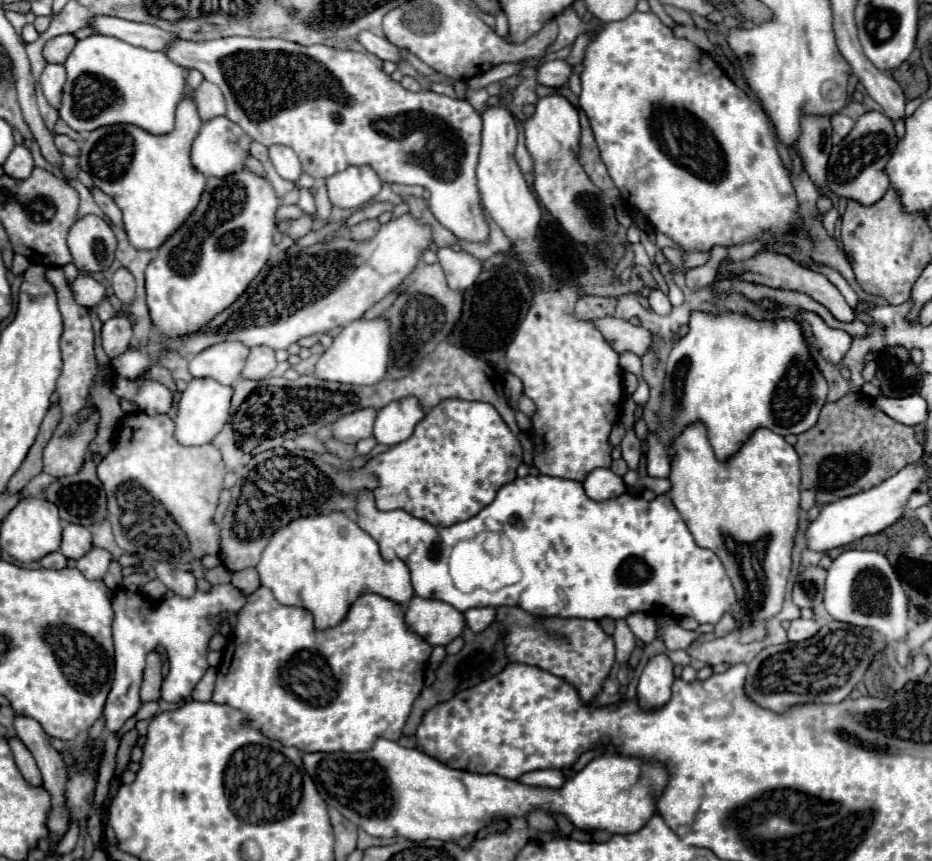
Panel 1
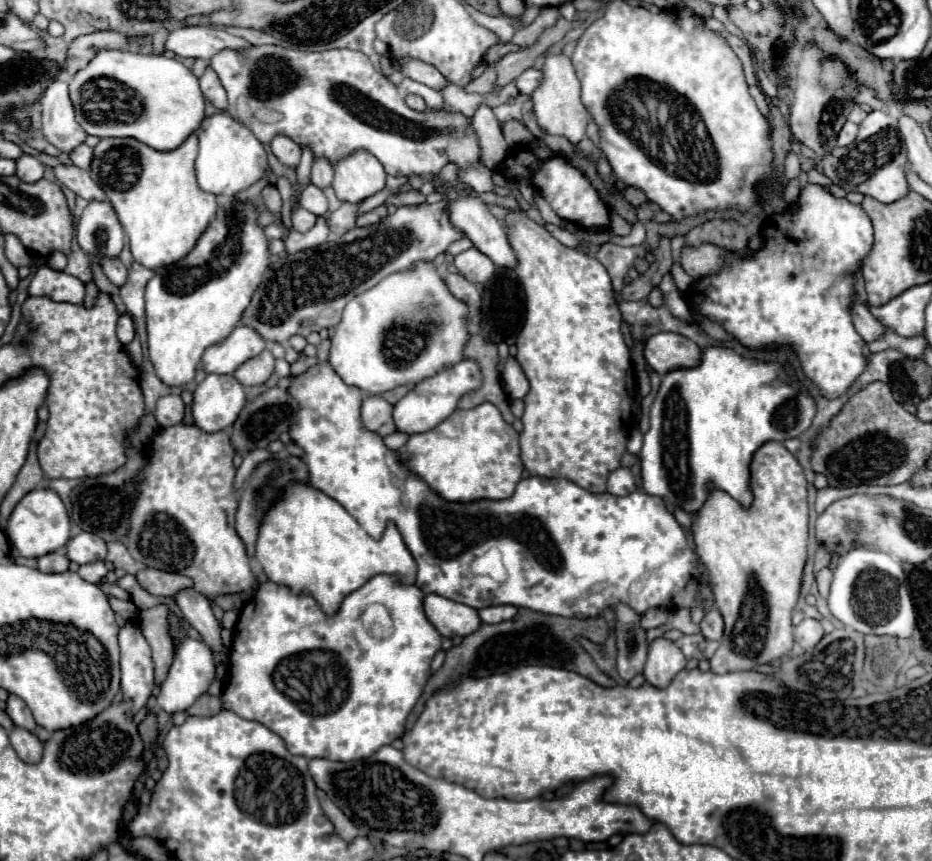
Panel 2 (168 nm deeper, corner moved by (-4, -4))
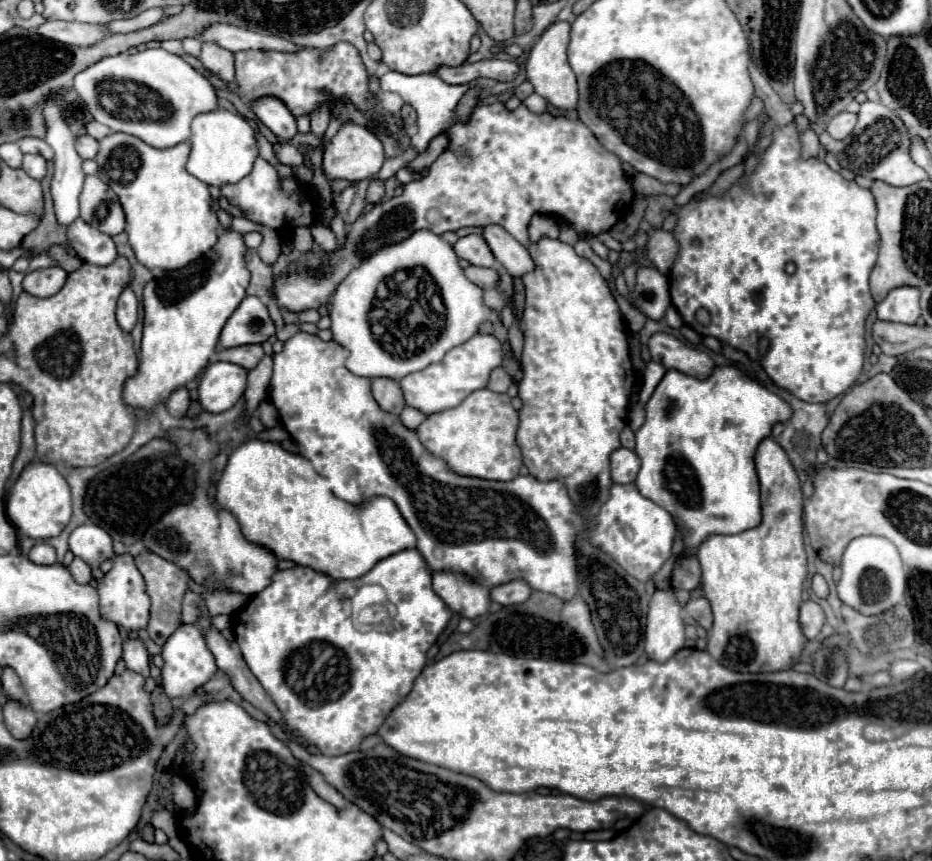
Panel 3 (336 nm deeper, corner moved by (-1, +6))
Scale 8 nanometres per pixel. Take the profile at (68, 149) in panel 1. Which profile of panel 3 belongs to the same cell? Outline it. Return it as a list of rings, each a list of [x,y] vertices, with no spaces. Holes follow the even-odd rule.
[[[79,135],[75,149],[81,159],[95,159],[95,155],[99,151],[99,143],[97,143],[97,139],[93,139],[89,135]]]

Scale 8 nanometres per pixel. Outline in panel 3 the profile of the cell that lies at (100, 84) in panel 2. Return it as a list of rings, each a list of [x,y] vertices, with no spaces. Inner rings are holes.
[[[161,47],[145,49],[135,55],[119,53],[103,57],[77,73],[73,89],[95,121],[113,131],[135,135],[157,149],[167,149],[187,141],[193,117],[217,109],[217,95],[211,83],[185,59]]]

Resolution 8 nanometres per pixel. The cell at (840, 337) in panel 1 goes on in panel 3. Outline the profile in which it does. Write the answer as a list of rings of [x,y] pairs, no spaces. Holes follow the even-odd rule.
[[[793,123],[785,125],[783,129],[777,129],[773,133],[771,147],[761,155],[759,165],[753,175],[743,179],[743,183],[735,183],[723,197],[707,197],[703,201],[691,201],[689,205],[679,209],[679,221],[673,231],[675,239],[679,241],[681,249],[677,255],[677,261],[671,269],[669,285],[671,285],[671,301],[681,313],[681,317],[701,335],[713,335],[721,341],[731,343],[735,349],[745,351],[751,359],[759,361],[765,369],[765,373],[783,389],[791,391],[795,397],[807,401],[807,403],[827,403],[833,397],[845,393],[859,377],[863,369],[863,355],[865,355],[865,319],[869,311],[873,309],[875,301],[869,293],[869,273],[877,261],[877,249],[879,249],[879,233],[875,229],[875,199],[869,189],[859,187],[853,181],[845,181],[839,173],[831,171],[823,161],[819,159],[805,159],[801,157],[799,147],[799,133]],[[707,309],[711,319],[709,325],[703,325],[697,321],[697,311]],[[761,339],[769,341],[769,347],[765,355],[759,351]]]

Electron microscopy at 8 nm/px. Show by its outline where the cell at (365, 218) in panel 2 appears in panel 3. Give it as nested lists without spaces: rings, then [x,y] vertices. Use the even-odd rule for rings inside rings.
[[[371,181],[369,183],[369,189],[367,189],[367,195],[365,195],[365,201],[367,203],[379,203],[385,195],[385,187],[383,187],[383,181]]]

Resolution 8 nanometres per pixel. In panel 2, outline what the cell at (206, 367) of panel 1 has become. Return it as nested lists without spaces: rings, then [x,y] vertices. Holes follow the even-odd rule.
[[[238,325],[224,343],[208,347],[202,357],[206,373],[234,373],[242,361],[256,357],[266,349],[266,341],[248,325]]]

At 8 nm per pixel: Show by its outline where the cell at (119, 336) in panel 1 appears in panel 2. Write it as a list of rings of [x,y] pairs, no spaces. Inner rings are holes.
[[[128,313],[120,315],[116,333],[118,333],[118,339],[120,339],[122,345],[128,345],[134,339],[134,323],[132,323],[132,317]]]

